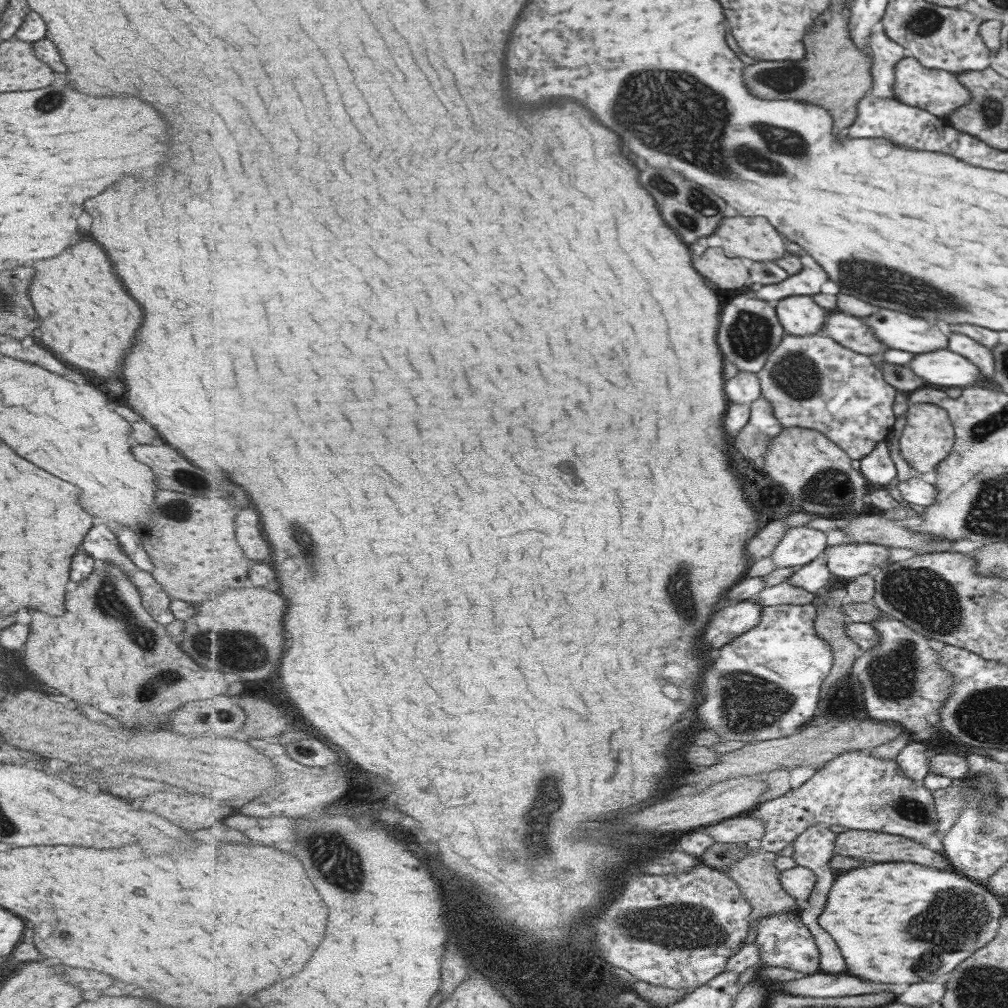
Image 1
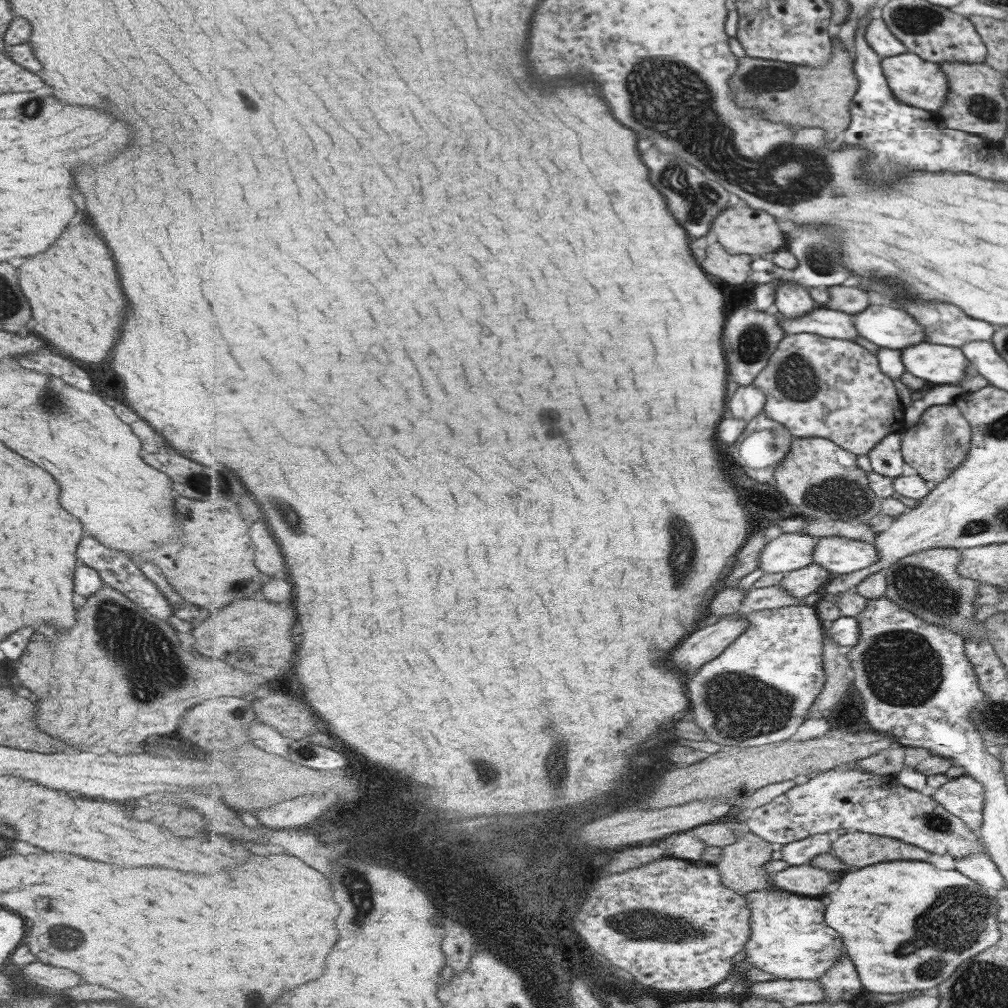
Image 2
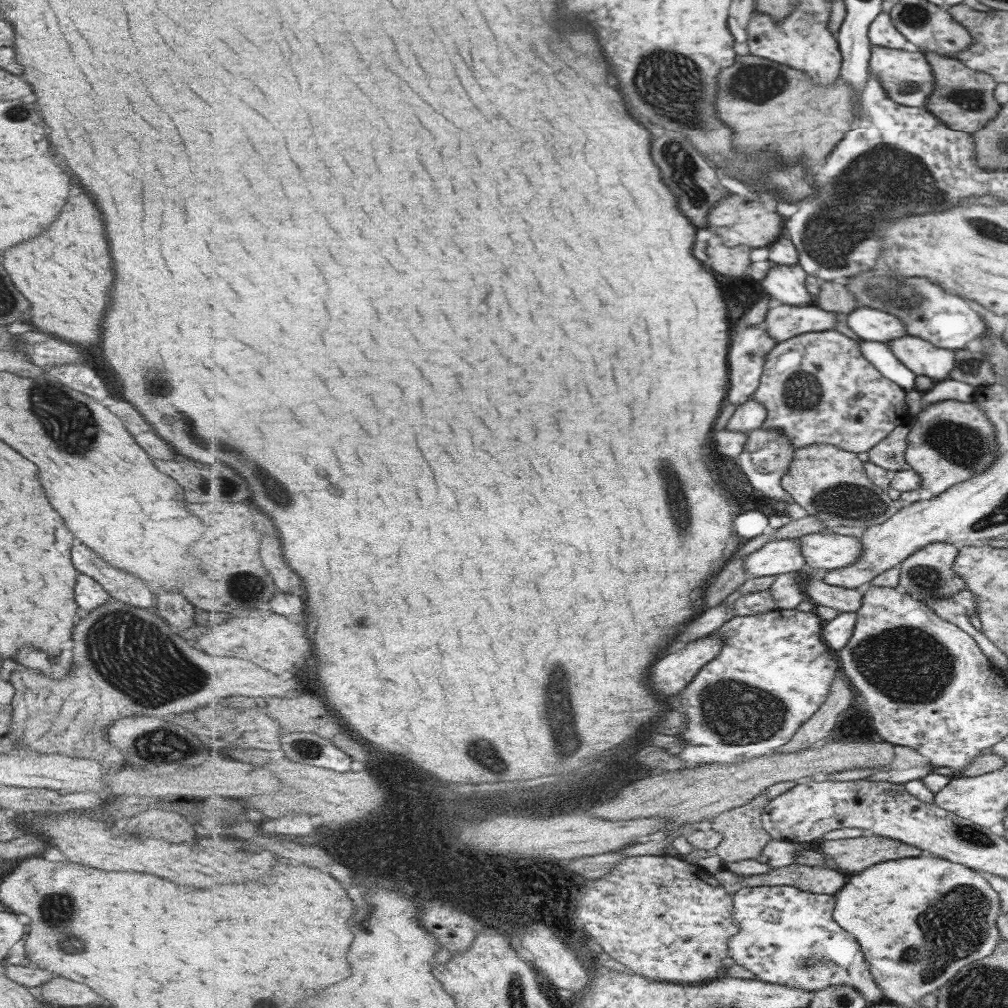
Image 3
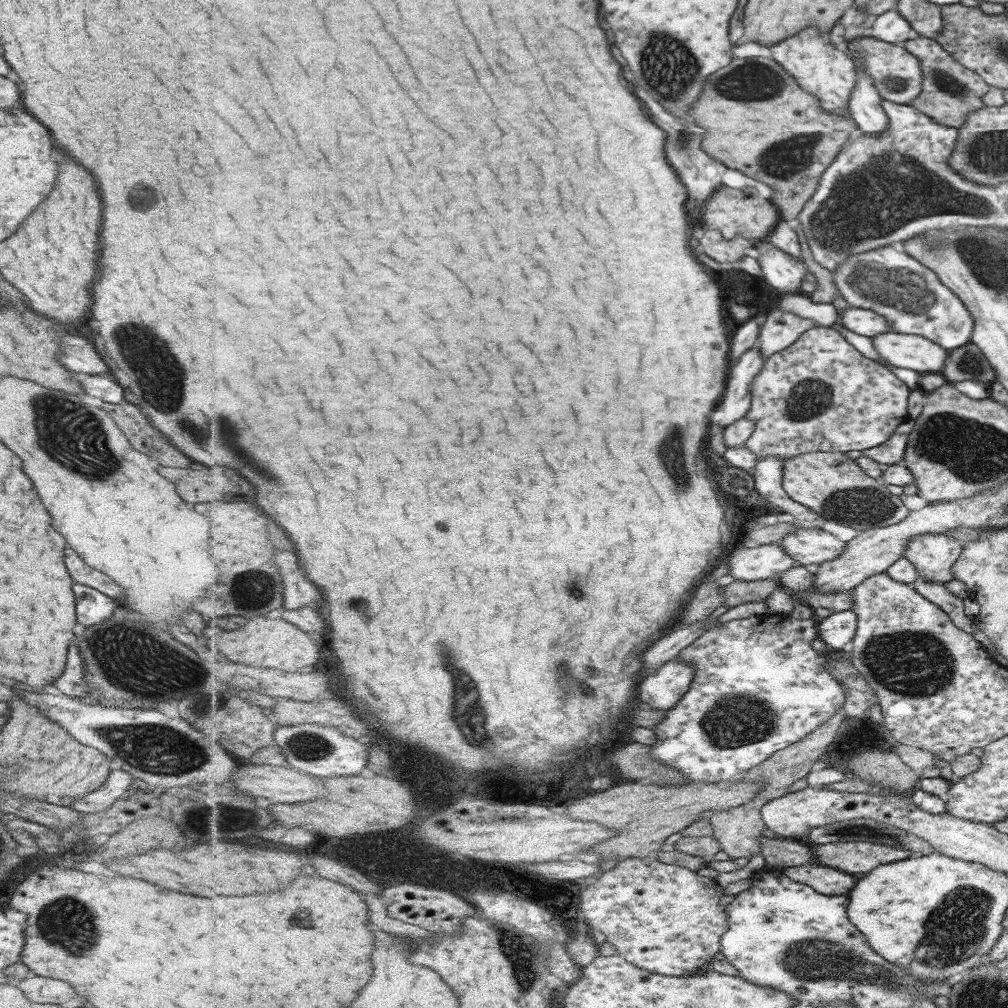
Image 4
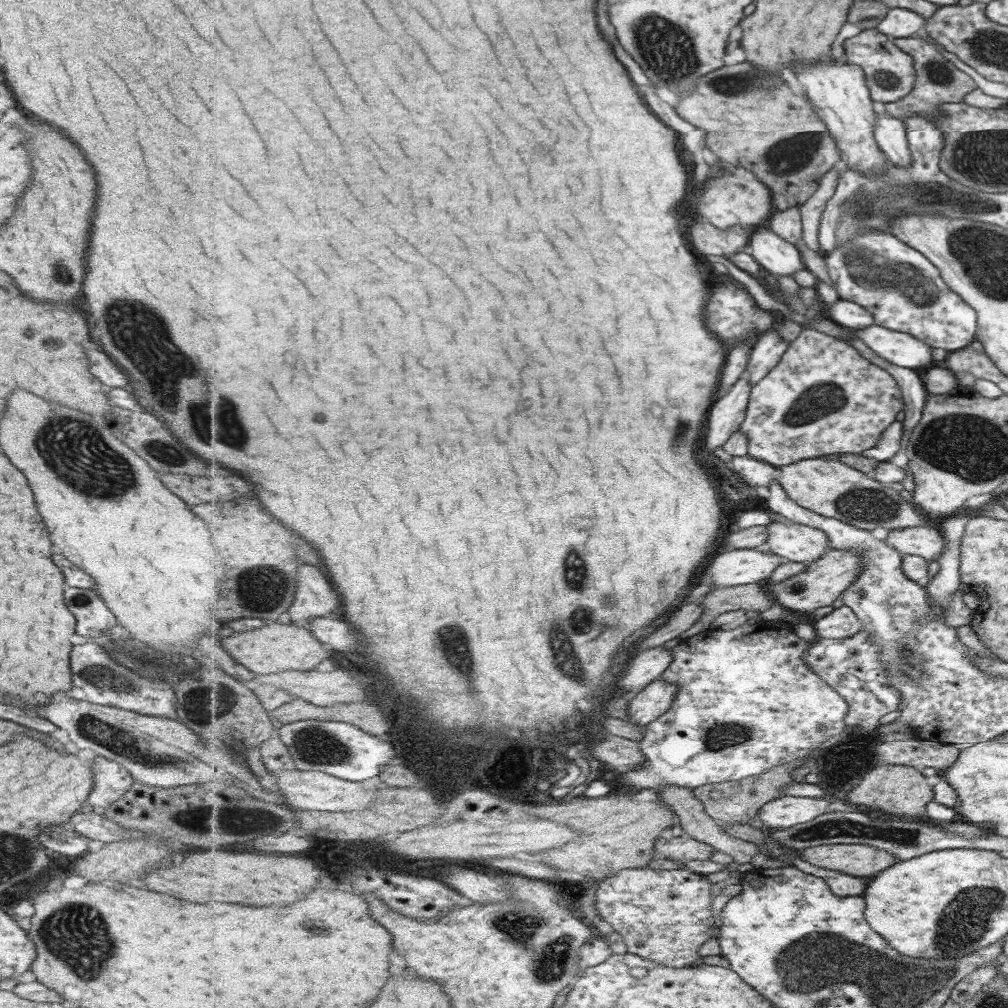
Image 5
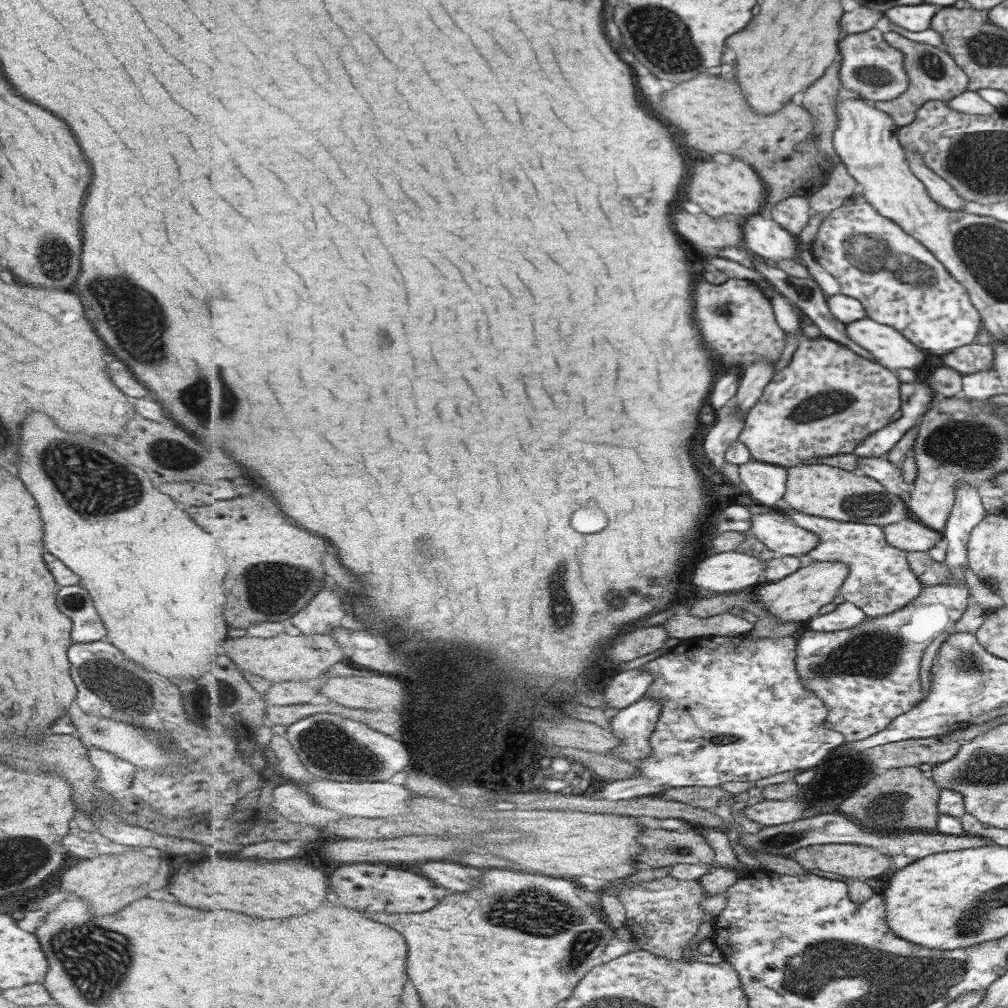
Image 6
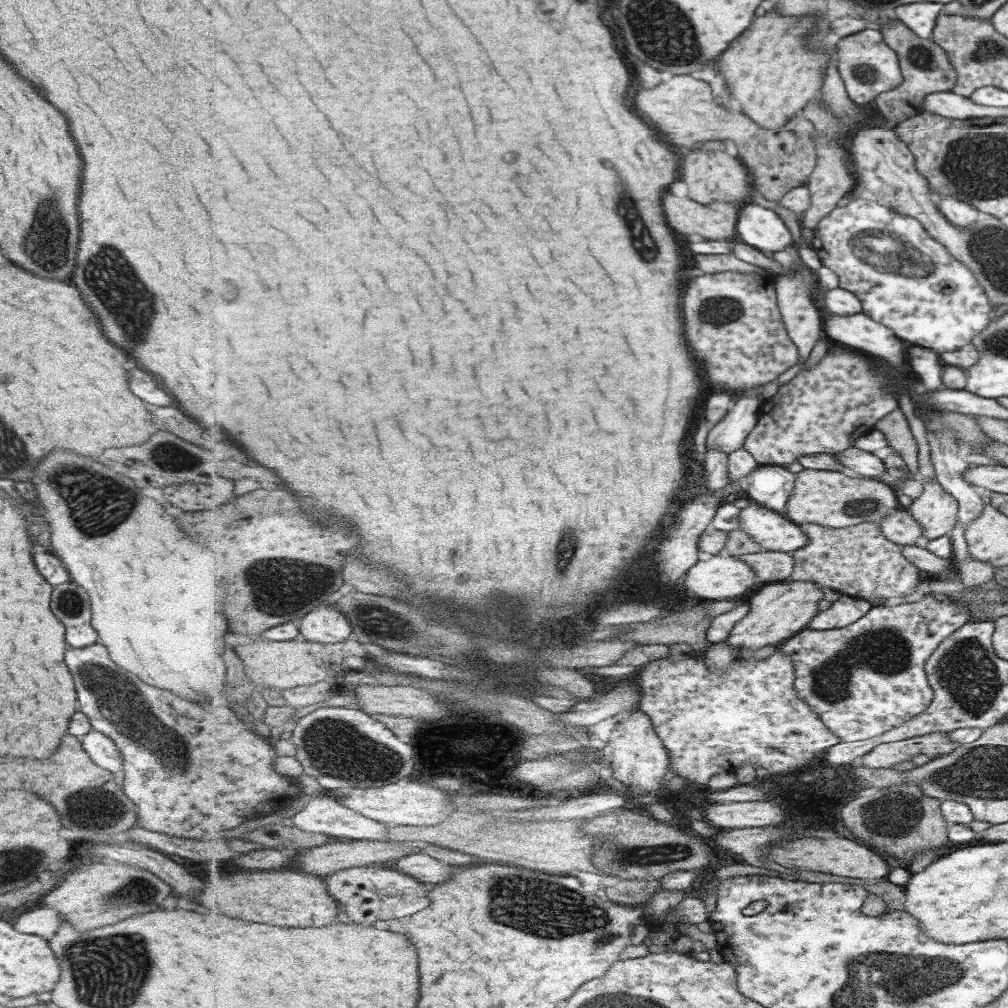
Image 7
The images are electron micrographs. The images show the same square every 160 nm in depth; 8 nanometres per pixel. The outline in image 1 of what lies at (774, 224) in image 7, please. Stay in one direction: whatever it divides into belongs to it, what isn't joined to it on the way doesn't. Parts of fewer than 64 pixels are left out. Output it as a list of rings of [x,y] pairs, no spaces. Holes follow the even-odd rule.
[[[790,296],[774,303],[781,324],[789,335],[822,334],[829,310],[811,296]]]

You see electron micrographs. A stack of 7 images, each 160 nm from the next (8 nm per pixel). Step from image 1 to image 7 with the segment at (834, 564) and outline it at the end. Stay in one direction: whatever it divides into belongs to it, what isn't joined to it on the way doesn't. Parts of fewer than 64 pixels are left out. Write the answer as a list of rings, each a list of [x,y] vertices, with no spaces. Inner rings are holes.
[[[756,502],[742,509],[740,521],[740,529],[767,551],[795,552],[810,541],[804,526]]]

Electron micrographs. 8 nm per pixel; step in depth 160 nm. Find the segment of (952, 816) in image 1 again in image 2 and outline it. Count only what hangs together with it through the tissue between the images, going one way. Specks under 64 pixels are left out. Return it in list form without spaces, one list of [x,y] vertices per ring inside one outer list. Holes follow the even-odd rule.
[[[963,774],[960,777],[954,777],[938,786],[930,796],[937,803],[940,803],[946,811],[960,818],[970,829],[978,829],[984,820],[984,786],[977,779]]]

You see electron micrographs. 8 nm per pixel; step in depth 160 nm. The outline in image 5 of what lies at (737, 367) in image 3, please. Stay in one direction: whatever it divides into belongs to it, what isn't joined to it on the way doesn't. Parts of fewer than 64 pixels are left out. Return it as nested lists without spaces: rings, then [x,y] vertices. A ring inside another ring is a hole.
[[[745,372],[729,394],[718,400],[709,413],[707,437],[705,448],[710,452],[717,450],[737,433],[747,417],[748,404],[752,392],[749,372]]]

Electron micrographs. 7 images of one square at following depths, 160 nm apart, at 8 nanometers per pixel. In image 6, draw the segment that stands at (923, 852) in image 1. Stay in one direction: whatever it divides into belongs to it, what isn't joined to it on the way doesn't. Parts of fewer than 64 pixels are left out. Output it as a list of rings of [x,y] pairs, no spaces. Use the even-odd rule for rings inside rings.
[[[823,844],[807,846],[805,848],[799,848],[797,852],[793,852],[787,857],[799,862],[799,864],[803,864],[803,867],[809,868],[809,870],[819,868],[819,870],[825,870],[825,872],[837,872],[837,874],[843,874],[846,878],[859,880],[885,874],[885,872],[889,870],[889,864],[891,864],[887,855],[882,854],[872,847],[859,844]]]

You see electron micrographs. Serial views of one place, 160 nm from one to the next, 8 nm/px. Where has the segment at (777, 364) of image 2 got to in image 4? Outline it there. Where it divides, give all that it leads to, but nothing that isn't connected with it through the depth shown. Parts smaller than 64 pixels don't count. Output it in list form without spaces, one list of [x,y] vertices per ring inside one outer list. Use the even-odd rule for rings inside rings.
[[[815,326],[804,332],[789,348],[766,359],[761,374],[753,380],[752,407],[747,417],[757,422],[755,433],[745,445],[758,456],[778,457],[783,461],[805,453],[867,450],[883,444],[897,424],[903,424],[903,418],[907,416],[907,394],[909,390],[905,383],[887,367],[865,358],[837,329]],[[807,380],[835,386],[835,394],[841,402],[841,412],[837,414],[839,420],[831,420],[831,426],[821,426],[821,430],[807,430],[807,420],[793,420],[787,416],[793,388]]]

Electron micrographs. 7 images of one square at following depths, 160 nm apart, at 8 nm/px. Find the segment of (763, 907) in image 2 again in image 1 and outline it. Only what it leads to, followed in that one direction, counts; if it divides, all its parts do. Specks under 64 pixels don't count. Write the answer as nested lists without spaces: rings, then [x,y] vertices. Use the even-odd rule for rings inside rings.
[[[801,911],[791,914],[773,914],[773,916],[765,916],[765,918],[756,920],[754,929],[757,938],[754,943],[760,950],[760,967],[779,966],[803,973],[803,975],[822,972],[821,951],[817,946],[816,936],[801,919],[800,914]]]

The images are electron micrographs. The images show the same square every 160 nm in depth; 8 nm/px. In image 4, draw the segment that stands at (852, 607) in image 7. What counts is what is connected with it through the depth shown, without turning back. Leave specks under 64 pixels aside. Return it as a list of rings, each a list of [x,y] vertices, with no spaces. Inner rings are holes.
[[[856,611],[833,612],[818,622],[819,638],[827,645],[828,651],[844,650],[850,647],[858,631]]]

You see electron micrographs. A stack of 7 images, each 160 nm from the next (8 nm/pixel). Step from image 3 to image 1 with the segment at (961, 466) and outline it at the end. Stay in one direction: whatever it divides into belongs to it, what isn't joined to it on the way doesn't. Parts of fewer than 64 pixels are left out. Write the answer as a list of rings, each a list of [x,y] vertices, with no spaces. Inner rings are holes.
[[[909,403],[905,412],[905,427],[897,439],[897,446],[903,460],[913,470],[925,474],[935,470],[953,449],[954,437],[952,422],[943,407],[925,403]]]

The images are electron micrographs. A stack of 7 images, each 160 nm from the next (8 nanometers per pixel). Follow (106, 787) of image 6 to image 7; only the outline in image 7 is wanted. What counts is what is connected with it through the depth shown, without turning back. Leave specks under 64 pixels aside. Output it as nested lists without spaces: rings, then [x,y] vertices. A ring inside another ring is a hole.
[[[91,729],[80,737],[80,743],[96,765],[111,769],[118,778],[122,778],[122,756],[110,738]]]

